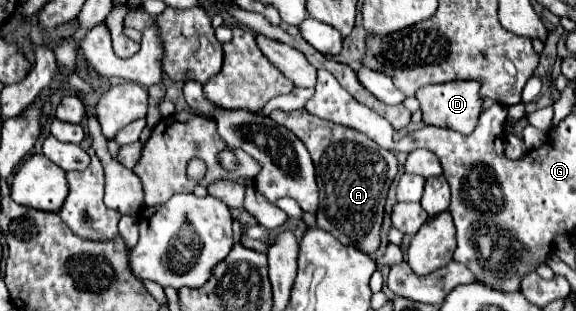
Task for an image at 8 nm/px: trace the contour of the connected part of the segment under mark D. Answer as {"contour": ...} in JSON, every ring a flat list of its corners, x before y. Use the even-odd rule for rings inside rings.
{"contour":[[454,80,454,82,444,82,444,84,422,86,416,92,416,98,420,100,420,110,422,110,424,122,432,124,432,126,452,128,462,134,470,134,476,128,478,116,482,112,484,98,480,96,480,86,482,84,474,82,474,80]]}

